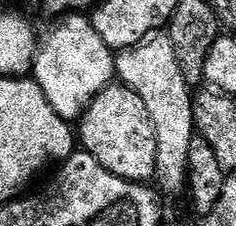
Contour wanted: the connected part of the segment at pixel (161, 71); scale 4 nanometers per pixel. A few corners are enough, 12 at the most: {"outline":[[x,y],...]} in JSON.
{"outline":[[158,32],[115,57],[156,146],[157,189],[181,195],[196,131],[191,87]]}

